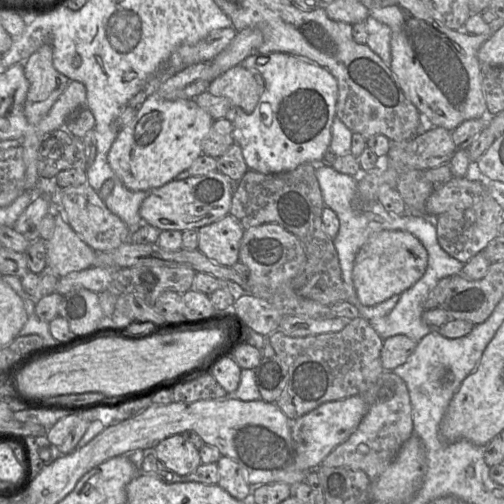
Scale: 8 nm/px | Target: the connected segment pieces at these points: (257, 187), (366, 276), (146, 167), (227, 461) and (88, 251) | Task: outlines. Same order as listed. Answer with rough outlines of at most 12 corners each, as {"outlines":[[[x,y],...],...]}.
{"outlines":[[[315,164],[248,169],[230,214],[244,229],[276,223],[306,254],[291,288],[347,300]],[[406,231],[372,234],[352,279],[375,306],[414,285],[428,253]],[[153,92],[108,164],[131,191],[161,187],[202,154],[213,122]],[[221,456],[218,485],[237,500],[251,491],[242,467]],[[55,217],[46,267],[65,276],[92,266],[96,252]]]}

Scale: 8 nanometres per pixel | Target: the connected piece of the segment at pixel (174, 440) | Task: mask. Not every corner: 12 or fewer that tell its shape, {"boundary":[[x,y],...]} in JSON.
{"boundary":[[182,434],[151,451],[180,476],[202,464],[199,449]]}

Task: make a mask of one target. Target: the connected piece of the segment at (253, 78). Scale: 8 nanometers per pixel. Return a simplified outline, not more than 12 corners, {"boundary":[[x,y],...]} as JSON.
{"boundary":[[236,65],[207,91],[250,114],[264,91],[257,70]]}

